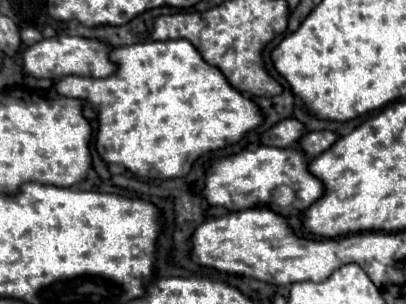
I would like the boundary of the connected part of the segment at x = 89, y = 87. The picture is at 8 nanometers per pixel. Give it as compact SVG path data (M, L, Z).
M188 40L142 42L112 50L110 58L116 62L118 72L108 78L92 76L66 76L56 82L56 90L66 98L82 98L98 108L98 134L96 150L108 164L122 164L140 178L180 178L186 176L194 162L214 150L238 144L250 130L264 122L260 106L236 92L224 74L208 64Z

